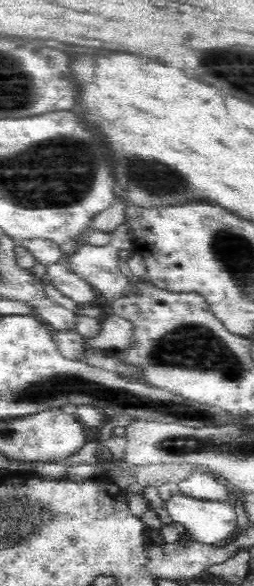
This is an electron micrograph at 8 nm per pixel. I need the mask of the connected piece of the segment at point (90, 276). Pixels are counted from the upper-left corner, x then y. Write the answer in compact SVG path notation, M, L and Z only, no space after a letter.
M112 243L104 246L85 244L77 245L68 253L61 251L59 263L64 265L71 273L93 284L94 289L110 303L126 296L141 296L138 284L131 283L119 271L118 259L118 250L116 250Z

